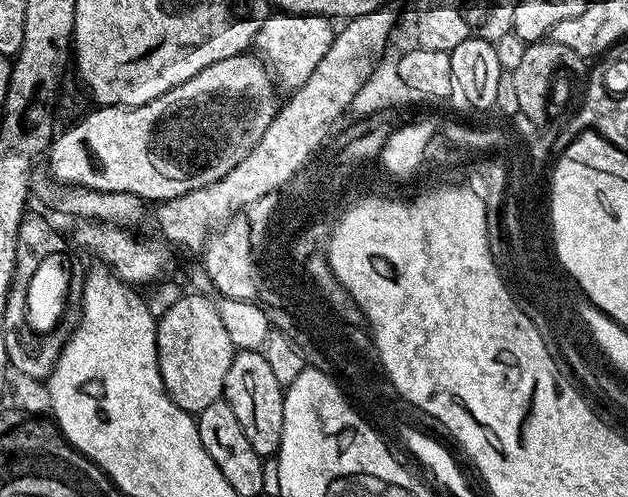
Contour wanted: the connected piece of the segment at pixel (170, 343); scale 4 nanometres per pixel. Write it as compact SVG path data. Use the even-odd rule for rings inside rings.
M188 294L181 295L178 302L174 302L174 306L170 306L170 310L166 310L166 314L162 314L156 321L156 345L158 346L158 366L162 374L162 382L166 386L168 396L178 405L182 410L198 414L202 410L206 410L206 406L210 406L210 402L221 399L224 395L224 383L226 382L226 374L232 365L232 358L234 355L234 347L230 340L230 336L226 332L225 326L222 324L222 318L219 317L219 310L217 308L217 301L207 300L204 296L188 296Z

